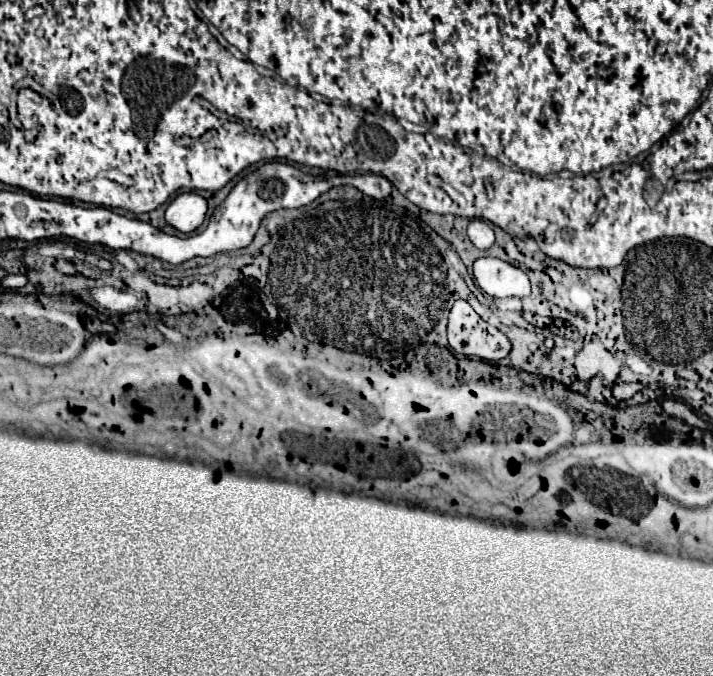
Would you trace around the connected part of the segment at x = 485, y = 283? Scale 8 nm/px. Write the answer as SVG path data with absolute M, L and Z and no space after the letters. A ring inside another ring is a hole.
M481 256L473 262L473 276L477 286L495 298L525 298L531 292L527 274L499 258Z

